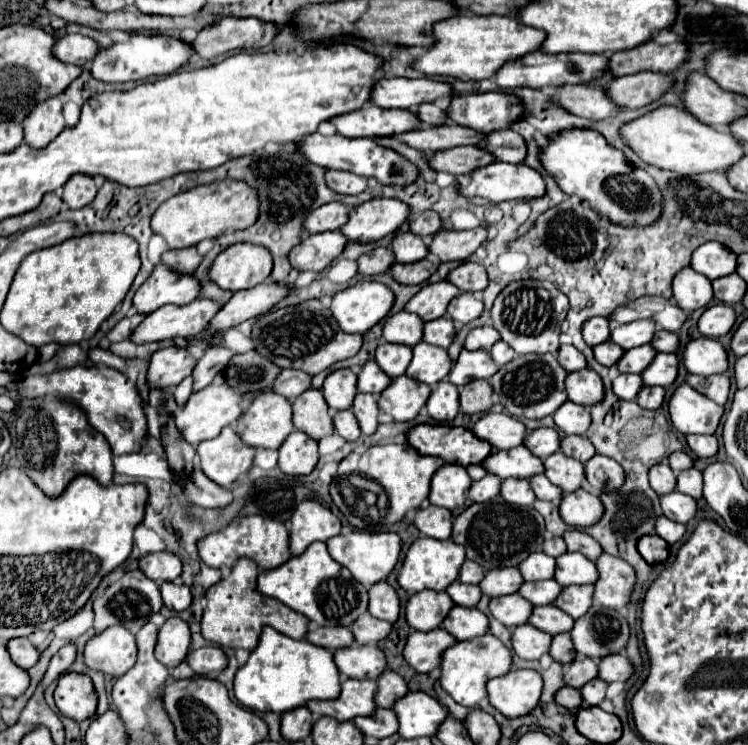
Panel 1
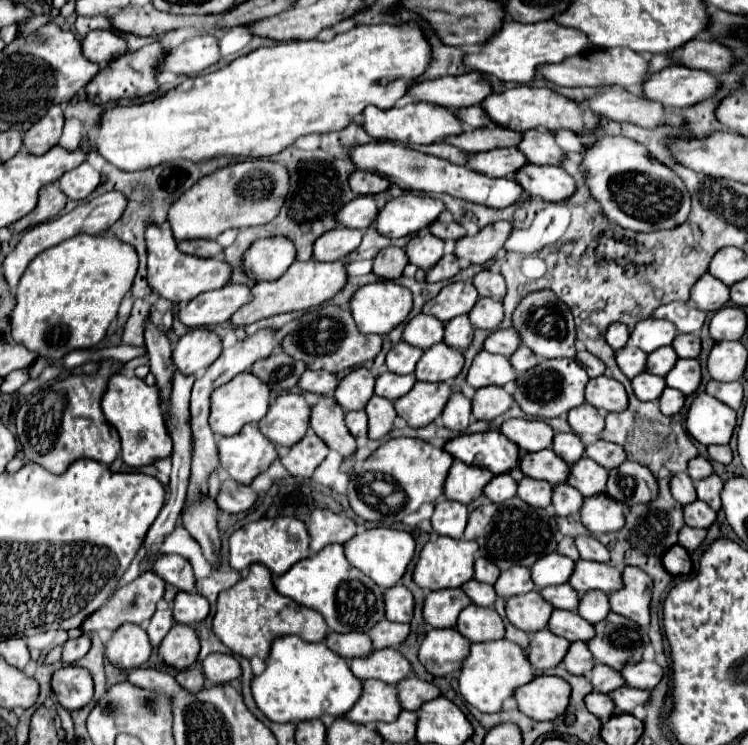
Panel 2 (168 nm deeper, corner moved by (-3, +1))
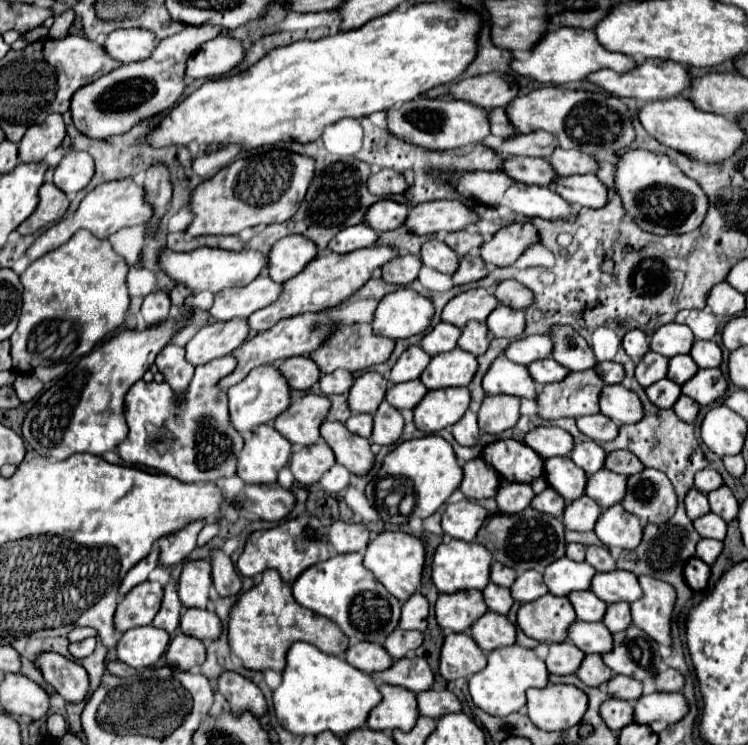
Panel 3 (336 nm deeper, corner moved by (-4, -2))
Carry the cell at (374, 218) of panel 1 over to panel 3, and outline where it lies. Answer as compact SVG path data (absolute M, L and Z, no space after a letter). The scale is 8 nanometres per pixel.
M433 200L409 210L403 228L413 234L455 232L475 222L475 214L461 200Z

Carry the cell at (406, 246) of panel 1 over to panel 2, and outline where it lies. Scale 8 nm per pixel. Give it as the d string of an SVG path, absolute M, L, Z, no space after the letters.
M426 233L426 235L422 235L422 237L418 235L418 237L414 237L414 239L408 243L406 251L408 251L410 263L414 263L414 265L418 265L420 269L428 271L428 269L432 269L432 267L440 261L440 257L444 255L444 241L442 241L442 239L436 239L432 233Z

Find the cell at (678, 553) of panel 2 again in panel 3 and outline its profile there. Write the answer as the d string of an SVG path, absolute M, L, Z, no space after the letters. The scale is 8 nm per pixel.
M691 558L689 562L685 562L683 566L683 578L687 582L689 588L693 590L701 590L707 586L709 580L709 566L705 562L701 562L699 558Z

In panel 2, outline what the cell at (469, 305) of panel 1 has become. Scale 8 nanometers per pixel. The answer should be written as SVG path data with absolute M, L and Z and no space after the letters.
M482 297L480 303L476 303L476 307L470 311L468 317L476 329L496 331L504 319L504 307L500 301Z

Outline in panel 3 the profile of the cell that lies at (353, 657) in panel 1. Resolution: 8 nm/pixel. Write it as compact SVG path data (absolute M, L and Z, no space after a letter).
M399 658L389 666L389 670L381 670L381 674L371 674L373 680L381 680L385 684L397 684L411 692L421 692L433 686L433 672L423 658Z

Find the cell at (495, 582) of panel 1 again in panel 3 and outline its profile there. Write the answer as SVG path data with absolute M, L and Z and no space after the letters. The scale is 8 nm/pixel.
M525 570L523 574L519 574L513 582L513 586L509 586L513 600L515 602L531 602L537 600L539 596L547 594L547 586L543 584L543 576L537 570Z

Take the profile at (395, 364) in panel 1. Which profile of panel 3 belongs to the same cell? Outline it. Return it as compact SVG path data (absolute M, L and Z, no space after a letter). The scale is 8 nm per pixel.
M409 346L391 368L391 382L397 384L397 382L409 382L419 378L421 372L427 368L429 360L431 356L423 352L419 346Z

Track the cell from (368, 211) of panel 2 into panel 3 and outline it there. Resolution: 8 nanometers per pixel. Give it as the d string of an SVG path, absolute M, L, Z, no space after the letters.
M385 198L385 200L379 200L373 206L369 206L369 210L365 212L365 222L375 232L387 232L387 230L399 228L403 224L405 216L407 216L407 206Z

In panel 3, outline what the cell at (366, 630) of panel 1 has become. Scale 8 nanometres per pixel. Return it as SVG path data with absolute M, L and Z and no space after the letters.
M393 630L393 634L389 634L389 638L385 640L385 650L389 652L391 658L403 658L409 656L415 648L419 648L423 642L423 634L417 630Z

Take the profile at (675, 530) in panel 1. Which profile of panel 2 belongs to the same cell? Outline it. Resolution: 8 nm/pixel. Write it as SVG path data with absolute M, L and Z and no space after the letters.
M684 527L680 531L680 545L684 545L688 551L696 551L702 545L704 539L706 539L706 529Z

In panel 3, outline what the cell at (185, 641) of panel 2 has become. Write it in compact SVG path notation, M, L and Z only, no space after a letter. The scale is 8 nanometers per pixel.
M177 634L171 638L165 660L169 666L185 670L185 672L195 672L205 662L205 646L201 640L187 636L187 634Z

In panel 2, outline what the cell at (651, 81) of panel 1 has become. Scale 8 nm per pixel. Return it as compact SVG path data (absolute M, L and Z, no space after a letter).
M674 65L654 73L648 83L644 83L644 95L662 103L664 107L682 111L690 105L710 99L720 87L722 83L708 71Z

